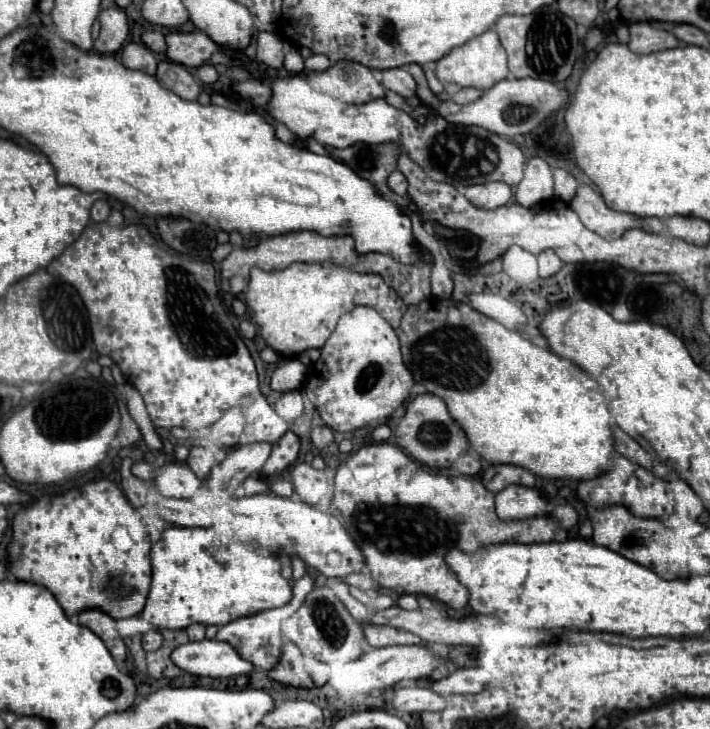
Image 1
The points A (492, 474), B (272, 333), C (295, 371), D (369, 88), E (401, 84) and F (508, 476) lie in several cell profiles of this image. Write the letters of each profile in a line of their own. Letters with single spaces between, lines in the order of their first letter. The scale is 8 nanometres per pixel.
A F
B
C
D
E

